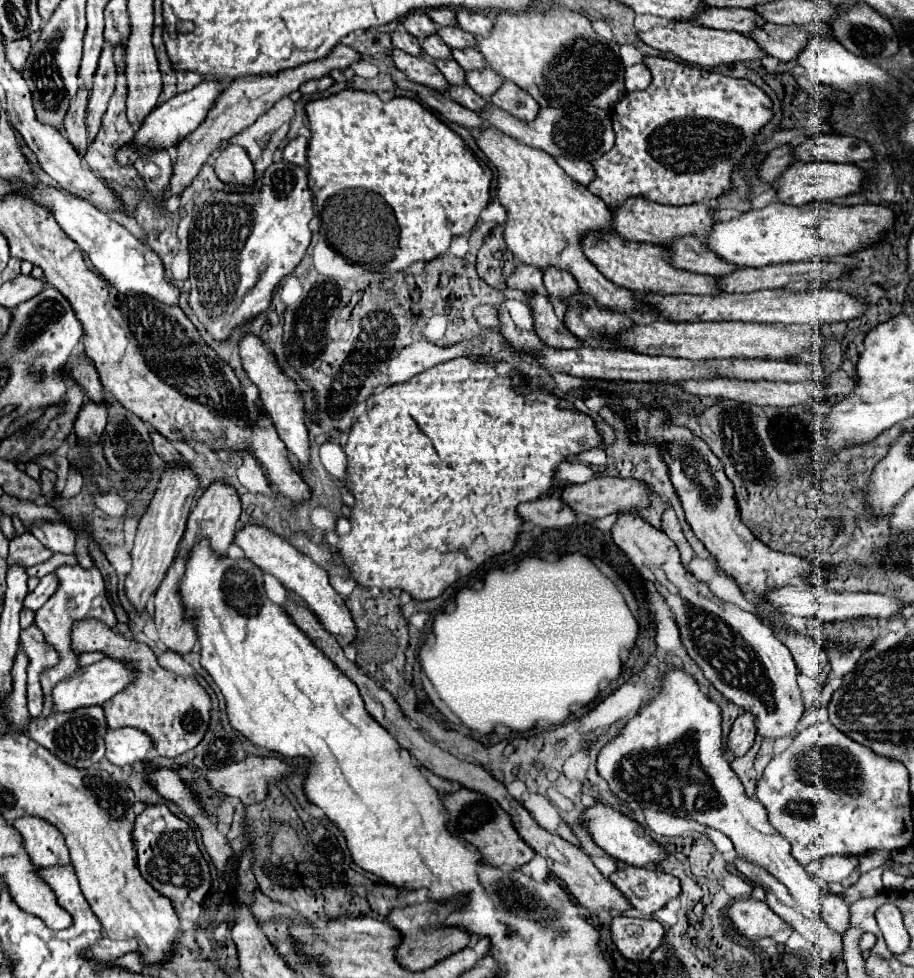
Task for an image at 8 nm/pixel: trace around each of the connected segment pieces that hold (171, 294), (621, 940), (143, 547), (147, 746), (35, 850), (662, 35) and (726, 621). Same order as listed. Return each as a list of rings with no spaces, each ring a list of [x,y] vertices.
[[[38,186],[26,190],[32,194],[34,200],[40,204],[48,206],[52,214],[56,216],[56,222],[64,228],[64,232],[88,254],[96,270],[122,294],[136,292],[136,294],[146,294],[166,306],[178,306],[180,300],[180,290],[166,278],[164,264],[158,258],[154,250],[144,246],[138,238],[134,238],[124,226],[118,222],[110,220],[102,210],[92,206],[88,200],[82,200],[78,196],[60,192],[50,186]]]
[[[616,916],[610,924],[616,948],[628,960],[648,960],[650,952],[662,944],[664,928],[658,920],[642,920],[632,916]]]
[[[172,466],[162,474],[158,490],[146,514],[140,518],[138,532],[134,538],[134,548],[132,548],[134,564],[132,564],[132,572],[126,578],[126,594],[132,600],[132,604],[140,610],[146,606],[148,596],[160,586],[168,566],[174,562],[196,492],[198,492],[198,478],[194,476],[194,472],[190,472],[188,466]]]
[[[140,728],[108,730],[106,758],[116,766],[144,762],[150,750],[154,750],[154,740]]]
[[[22,816],[14,820],[12,826],[22,836],[24,848],[34,866],[46,868],[52,864],[70,862],[62,832],[56,830],[56,826],[48,824],[48,820],[36,816]]]
[[[678,20],[678,22],[670,22],[666,26],[660,26],[660,28],[652,28],[648,32],[642,32],[640,38],[656,48],[656,50],[668,50],[668,52],[674,52],[678,58],[682,58],[684,62],[688,64],[696,64],[696,66],[702,66],[702,68],[710,68],[710,66],[720,66],[720,64],[732,64],[732,62],[748,62],[748,60],[762,60],[764,56],[764,50],[760,48],[758,42],[754,42],[750,36],[746,34],[740,34],[740,32],[726,32],[726,30],[714,30],[714,28],[706,28],[706,26],[700,26],[700,24],[694,24],[694,22],[684,22],[684,20]]]
[[[618,514],[618,520],[612,526],[612,538],[638,572],[664,596],[668,608],[674,612],[688,656],[700,666],[710,684],[728,700],[756,716],[758,736],[772,740],[778,736],[794,738],[798,720],[804,714],[802,690],[796,682],[798,668],[790,650],[778,640],[774,630],[754,612],[714,596],[706,582],[694,578],[694,574],[682,566],[676,544],[638,514]]]

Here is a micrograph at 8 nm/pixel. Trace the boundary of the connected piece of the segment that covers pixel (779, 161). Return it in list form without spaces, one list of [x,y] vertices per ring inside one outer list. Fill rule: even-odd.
[[[786,144],[782,148],[776,148],[776,150],[770,152],[770,156],[760,166],[760,178],[766,180],[766,182],[774,182],[794,162],[796,162],[794,144]]]

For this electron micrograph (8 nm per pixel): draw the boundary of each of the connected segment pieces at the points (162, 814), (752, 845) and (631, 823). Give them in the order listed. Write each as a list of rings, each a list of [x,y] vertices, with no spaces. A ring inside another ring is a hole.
[[[164,804],[148,806],[140,816],[136,816],[132,836],[138,852],[138,868],[144,880],[172,902],[180,920],[198,920],[204,910],[204,898],[208,896],[212,876],[190,824],[174,816]]]
[[[670,668],[664,676],[664,686],[658,698],[654,698],[638,716],[634,716],[626,728],[614,738],[608,746],[604,746],[598,754],[598,772],[600,776],[610,784],[610,790],[624,802],[628,802],[632,808],[638,806],[642,810],[660,810],[670,812],[674,816],[694,820],[698,824],[716,828],[724,832],[736,848],[736,854],[772,874],[776,880],[780,880],[792,898],[798,902],[800,908],[810,910],[812,914],[820,916],[820,896],[824,890],[816,882],[812,874],[800,866],[792,854],[790,844],[784,840],[766,818],[766,808],[758,802],[748,798],[740,790],[740,778],[732,772],[728,760],[724,758],[724,742],[722,742],[722,730],[720,730],[720,708],[708,696],[700,690],[696,680],[688,676],[684,670]]]
[[[596,802],[594,806],[588,808],[588,812],[584,814],[584,822],[586,822],[594,842],[616,860],[622,860],[632,866],[650,866],[650,864],[656,866],[668,856],[666,848],[662,844],[658,844],[656,840],[652,840],[644,826],[640,826],[636,820],[616,812],[614,808],[604,806],[602,802]]]

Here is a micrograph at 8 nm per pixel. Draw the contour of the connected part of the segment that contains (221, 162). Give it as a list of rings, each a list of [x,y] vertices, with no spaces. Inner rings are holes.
[[[226,146],[214,162],[218,178],[228,186],[246,186],[254,184],[254,164],[248,158],[242,146]]]

